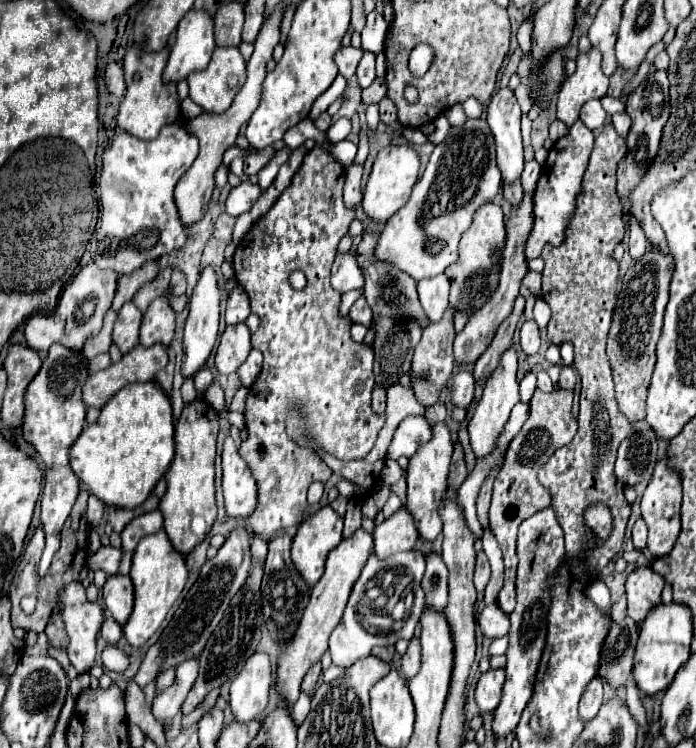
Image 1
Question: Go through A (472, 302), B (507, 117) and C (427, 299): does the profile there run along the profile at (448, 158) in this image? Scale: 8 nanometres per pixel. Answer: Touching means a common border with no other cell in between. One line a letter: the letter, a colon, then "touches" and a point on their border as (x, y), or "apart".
A: touches (463, 232)
B: touches (494, 150)
C: touches (430, 277)

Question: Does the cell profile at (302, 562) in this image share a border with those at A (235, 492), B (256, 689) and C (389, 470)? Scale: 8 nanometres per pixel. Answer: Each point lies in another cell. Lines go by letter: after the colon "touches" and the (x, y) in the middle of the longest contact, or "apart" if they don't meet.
A: apart
B: apart
C: apart

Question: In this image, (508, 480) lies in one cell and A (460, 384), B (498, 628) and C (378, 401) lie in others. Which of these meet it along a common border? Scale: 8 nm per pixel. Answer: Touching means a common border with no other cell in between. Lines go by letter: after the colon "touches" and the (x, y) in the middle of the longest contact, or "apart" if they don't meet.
A: apart
B: touches (501, 609)
C: apart

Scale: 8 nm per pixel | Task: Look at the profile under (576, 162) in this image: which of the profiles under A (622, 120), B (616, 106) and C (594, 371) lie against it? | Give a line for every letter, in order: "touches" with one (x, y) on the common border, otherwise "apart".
A: apart
B: apart
C: touches (575, 203)

